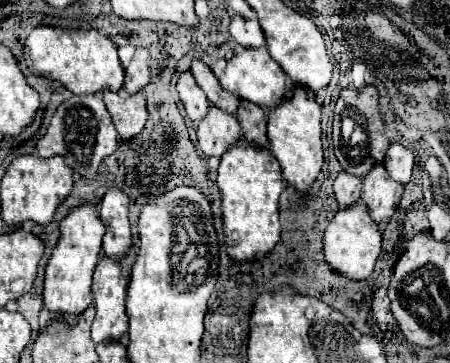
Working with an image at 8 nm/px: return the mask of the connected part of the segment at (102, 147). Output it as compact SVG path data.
M73 94L69 100L61 102L61 106L55 110L51 124L47 128L47 134L39 138L37 152L41 158L49 156L63 156L67 166L71 166L79 176L93 178L97 174L97 168L101 160L115 152L119 144L119 134L115 132L115 126L111 122L111 116L103 104L101 94Z

